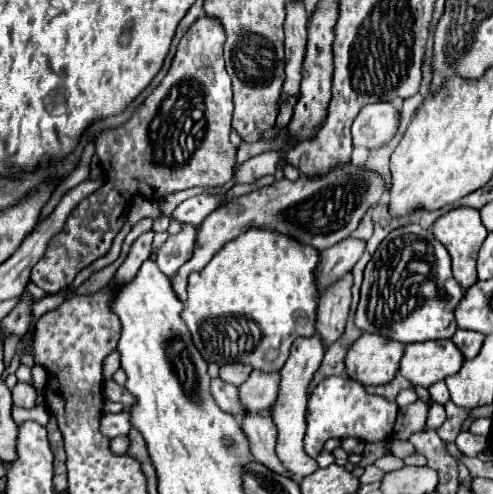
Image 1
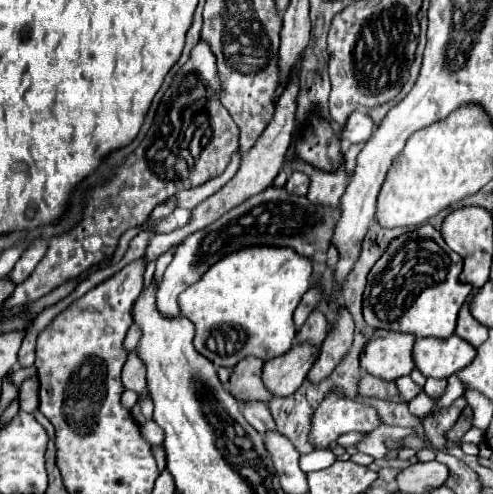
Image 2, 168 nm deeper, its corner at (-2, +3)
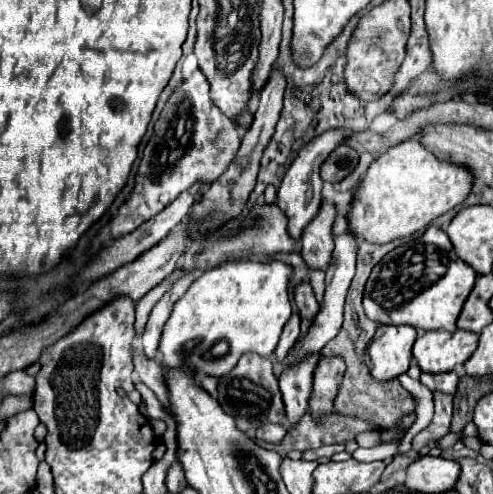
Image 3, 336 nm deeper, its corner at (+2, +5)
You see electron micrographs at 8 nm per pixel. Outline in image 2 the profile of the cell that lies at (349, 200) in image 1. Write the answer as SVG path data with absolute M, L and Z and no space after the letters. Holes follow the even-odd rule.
M267 187L261 195L247 199L243 205L225 213L213 225L187 237L175 249L173 261L169 263L163 283L157 291L157 311L161 311L161 315L179 315L179 303L177 303L179 293L185 291L189 285L197 283L201 275L209 267L213 267L213 263L217 263L219 259L223 259L233 251L245 247L261 247L261 245L291 247L303 257L313 257L319 251L327 251L339 215L341 215L339 209L317 207L309 203L307 197L297 197L297 195L289 195L285 189Z

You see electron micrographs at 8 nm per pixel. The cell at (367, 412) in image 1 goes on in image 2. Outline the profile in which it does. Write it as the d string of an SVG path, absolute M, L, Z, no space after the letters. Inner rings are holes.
M331 391L313 417L311 443L315 449L325 449L333 447L339 435L357 429L369 433L375 427L379 427L379 415L371 407L347 399L339 391Z

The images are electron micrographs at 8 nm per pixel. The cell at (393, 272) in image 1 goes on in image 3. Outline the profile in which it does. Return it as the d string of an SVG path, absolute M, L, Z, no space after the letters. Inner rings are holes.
M435 225L425 233L389 251L371 271L365 285L365 315L381 325L411 325L423 331L455 331L465 297L471 293L477 273L461 261L449 237Z

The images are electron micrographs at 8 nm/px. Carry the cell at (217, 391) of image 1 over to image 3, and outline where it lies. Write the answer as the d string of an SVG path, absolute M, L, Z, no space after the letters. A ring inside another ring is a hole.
M265 423L257 429L257 439L263 439L263 441L269 441L269 443L277 443L281 441L285 435L285 427L283 425L277 425L277 423Z

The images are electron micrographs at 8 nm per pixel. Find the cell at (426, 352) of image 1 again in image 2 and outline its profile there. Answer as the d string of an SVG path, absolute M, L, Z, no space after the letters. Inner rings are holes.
M451 335L449 339L417 339L413 349L415 367L425 377L435 379L447 379L453 373L461 371L475 359L477 351L471 343L463 341L457 335Z

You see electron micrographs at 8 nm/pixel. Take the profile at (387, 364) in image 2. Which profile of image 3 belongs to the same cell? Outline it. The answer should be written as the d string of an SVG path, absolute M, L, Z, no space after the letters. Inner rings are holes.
M381 325L367 345L365 363L369 373L377 381L397 379L411 365L411 347L417 339L417 331L411 325Z

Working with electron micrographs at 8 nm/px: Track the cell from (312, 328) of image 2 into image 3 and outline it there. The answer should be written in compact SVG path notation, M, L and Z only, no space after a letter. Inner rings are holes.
M307 281L295 287L295 303L297 303L303 319L313 319L319 311L319 303L317 303L315 293Z

